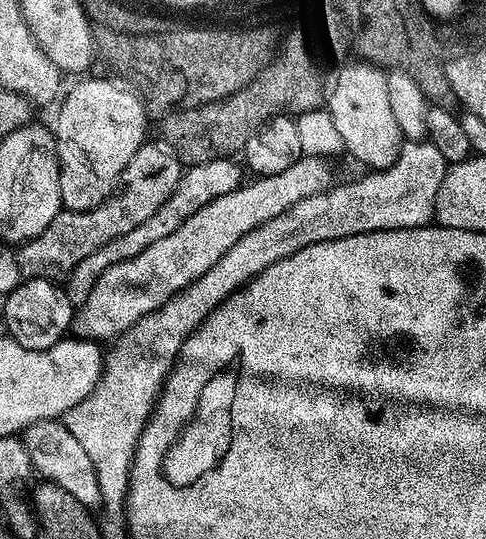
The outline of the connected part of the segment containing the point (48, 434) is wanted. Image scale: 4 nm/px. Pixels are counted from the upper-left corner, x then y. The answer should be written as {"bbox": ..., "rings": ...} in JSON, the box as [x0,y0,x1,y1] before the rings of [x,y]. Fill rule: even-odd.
{"bbox":[21,420,100,507],"rings":[[[62,420],[34,422],[23,430],[21,440],[27,448],[27,454],[31,456],[32,470],[36,474],[40,473],[43,481],[51,481],[57,487],[69,491],[69,495],[73,495],[73,499],[83,505],[94,507],[100,504],[99,484],[93,471],[93,463],[81,443],[77,443],[73,431],[69,431]]]}

